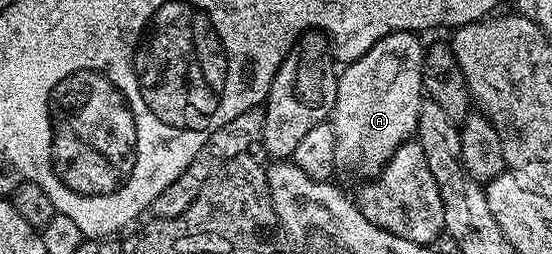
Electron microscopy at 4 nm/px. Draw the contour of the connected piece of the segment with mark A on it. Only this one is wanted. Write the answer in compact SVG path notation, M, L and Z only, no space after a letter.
M411 30L386 35L366 56L347 63L336 79L336 102L332 106L330 121L334 128L334 160L336 170L349 170L359 180L371 180L383 170L394 152L403 142L415 135L416 121L420 115L420 104L424 94L424 51L421 35Z

